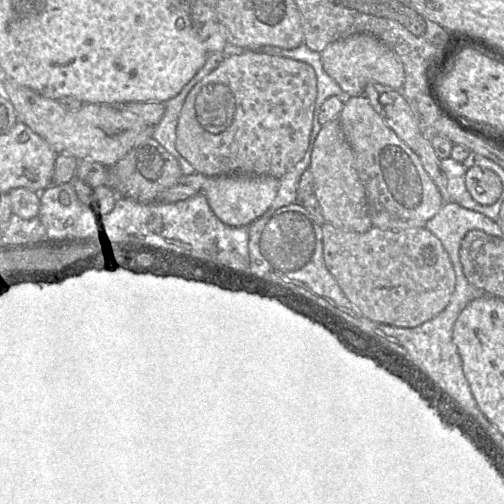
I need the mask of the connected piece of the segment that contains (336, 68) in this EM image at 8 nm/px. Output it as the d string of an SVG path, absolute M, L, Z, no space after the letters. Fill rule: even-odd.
M357 33L334 41L320 54L325 72L339 84L348 97L362 96L365 86L371 82L395 90L401 90L403 87L403 63L387 45L371 34Z

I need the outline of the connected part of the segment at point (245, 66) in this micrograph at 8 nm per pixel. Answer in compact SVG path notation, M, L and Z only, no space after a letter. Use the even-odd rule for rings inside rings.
M257 51L227 56L187 95L178 117L175 148L195 172L207 177L245 174L280 179L307 151L316 98L316 73L305 62Z

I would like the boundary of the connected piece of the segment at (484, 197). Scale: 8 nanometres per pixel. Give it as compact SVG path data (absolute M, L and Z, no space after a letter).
M479 166L466 170L465 186L472 198L483 206L494 204L503 191L499 176L493 171Z

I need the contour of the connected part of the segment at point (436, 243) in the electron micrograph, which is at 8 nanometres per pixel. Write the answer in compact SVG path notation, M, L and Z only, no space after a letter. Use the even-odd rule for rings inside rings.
M324 223L323 256L347 298L373 321L415 327L440 313L450 302L456 275L442 242L427 228L403 230L372 226L363 233Z

